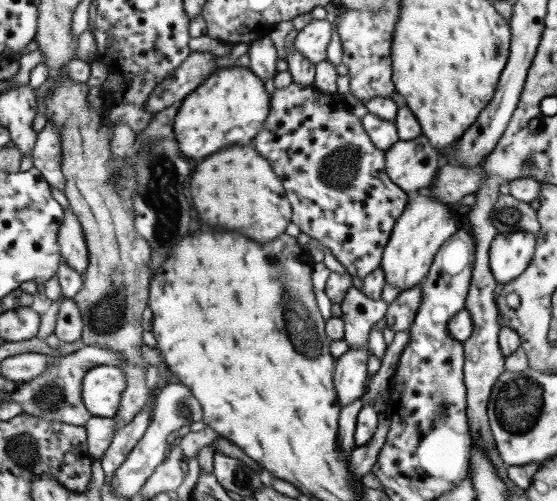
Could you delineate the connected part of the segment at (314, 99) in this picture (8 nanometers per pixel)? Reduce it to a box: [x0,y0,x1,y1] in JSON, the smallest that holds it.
[255,82,409,280]

